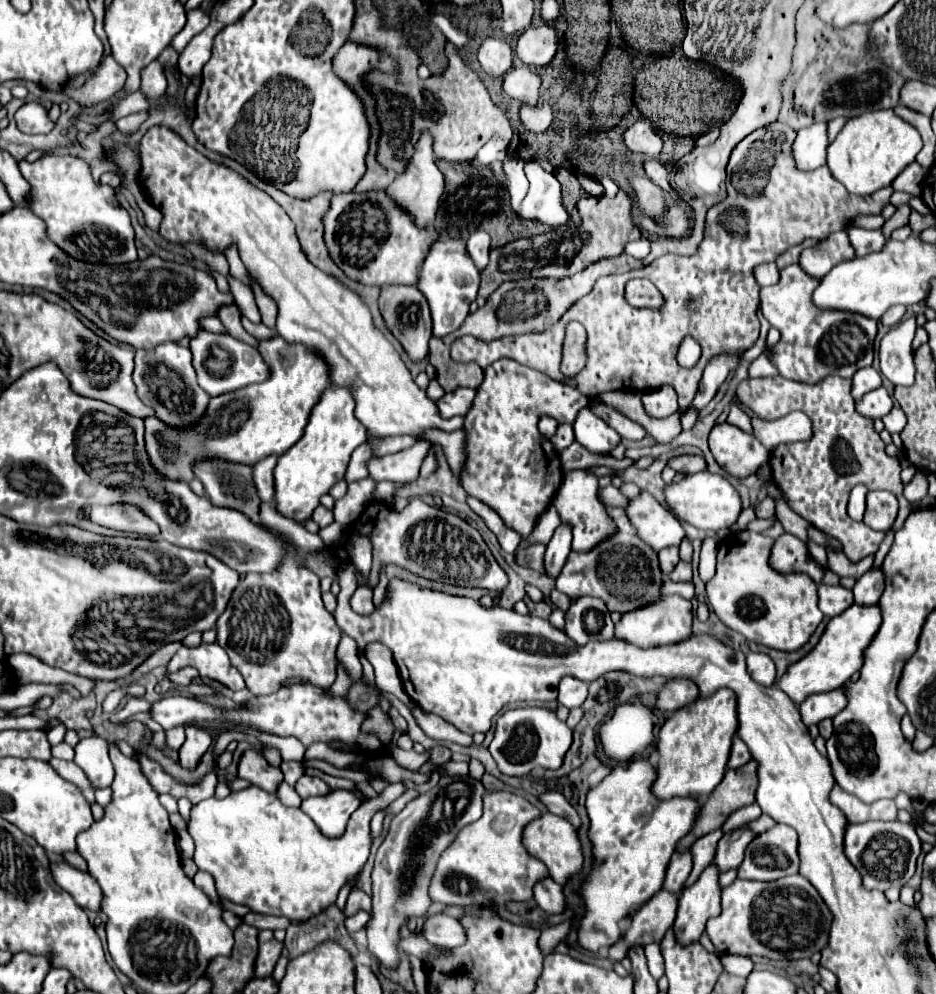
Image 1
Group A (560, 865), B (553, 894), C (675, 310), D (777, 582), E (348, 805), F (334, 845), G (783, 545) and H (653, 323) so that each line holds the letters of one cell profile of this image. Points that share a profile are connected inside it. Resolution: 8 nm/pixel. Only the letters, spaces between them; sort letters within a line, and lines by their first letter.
A
B
C H
D
E
F
G

